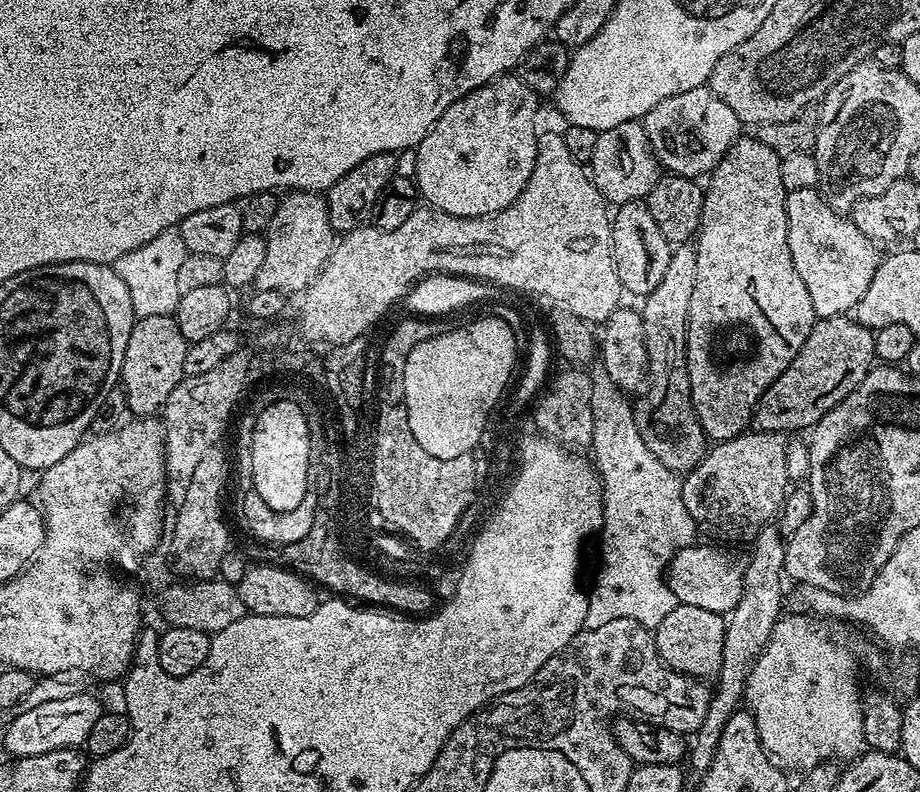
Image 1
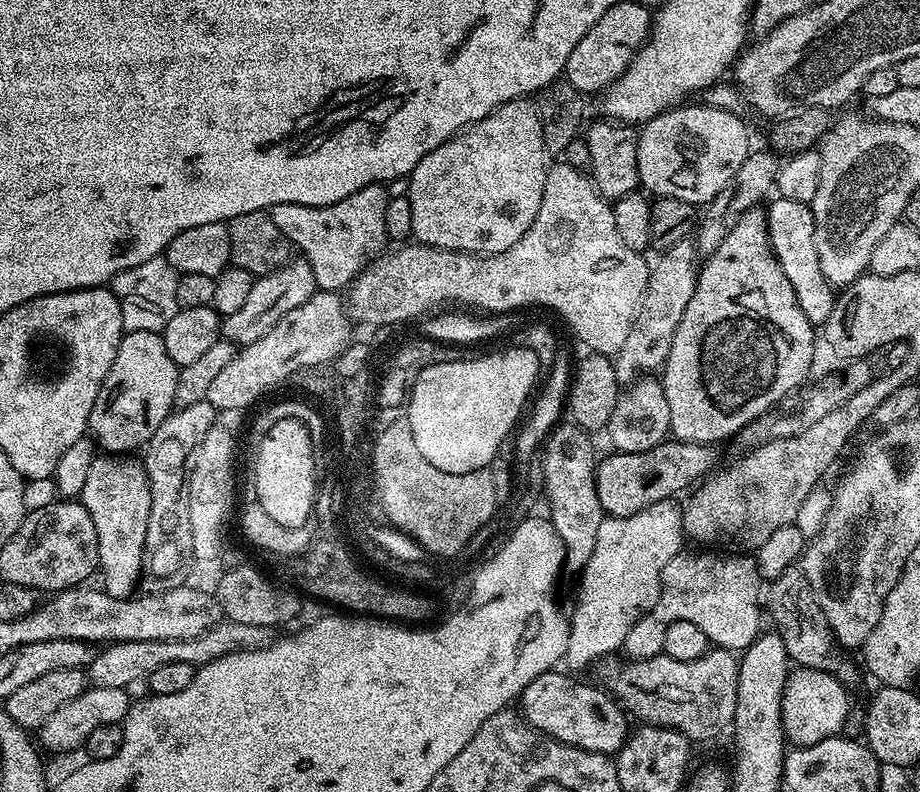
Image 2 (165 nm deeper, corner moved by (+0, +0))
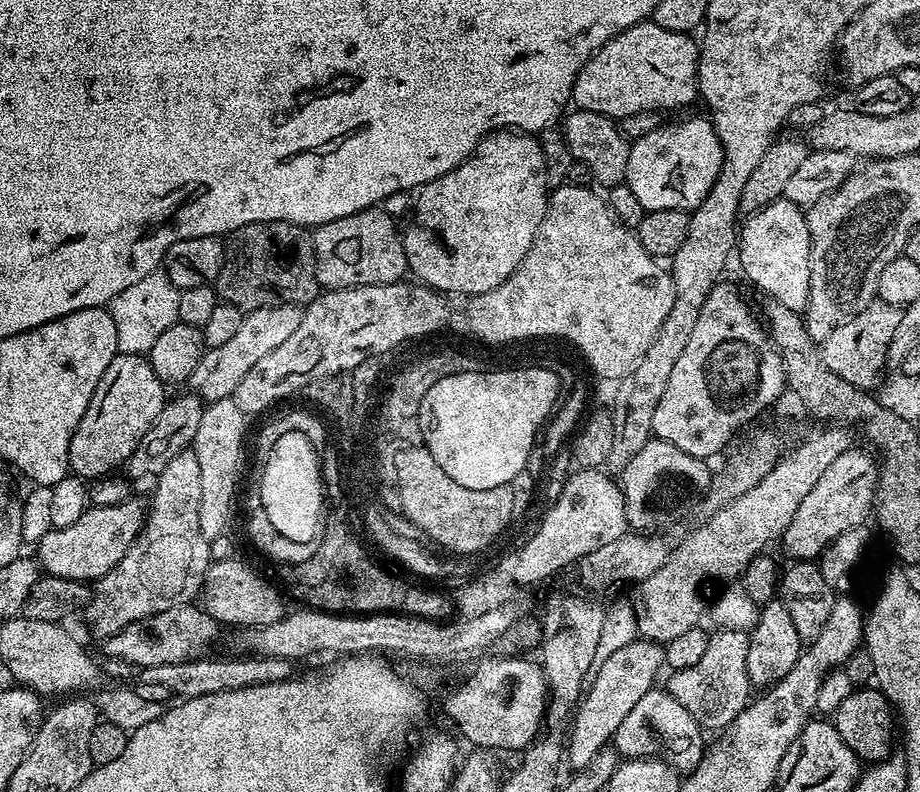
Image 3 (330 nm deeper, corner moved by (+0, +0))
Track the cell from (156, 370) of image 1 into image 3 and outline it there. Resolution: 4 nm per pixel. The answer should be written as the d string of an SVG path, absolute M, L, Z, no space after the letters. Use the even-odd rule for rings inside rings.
M117 354L110 366L106 366L106 374L102 374L102 382L98 382L98 390L94 390L82 422L78 422L78 430L70 442L69 469L85 481L93 482L115 473L119 464L127 465L143 435L163 410L164 392L166 385L156 377L144 356Z

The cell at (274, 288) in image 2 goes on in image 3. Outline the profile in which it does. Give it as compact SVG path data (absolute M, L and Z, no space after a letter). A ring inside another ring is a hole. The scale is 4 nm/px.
M270 304L263 308L253 308L245 315L242 326L231 338L226 338L222 346L209 348L204 357L194 366L194 374L190 381L191 391L204 402L226 400L236 391L238 382L250 374L250 369L256 365L270 350L282 346L294 330L298 330L298 322L302 322L303 311L294 304Z

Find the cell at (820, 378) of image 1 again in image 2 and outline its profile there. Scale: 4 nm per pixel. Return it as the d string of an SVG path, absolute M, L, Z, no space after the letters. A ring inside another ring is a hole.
M675 438L663 440L645 452L613 451L612 456L605 460L603 457L596 466L596 494L601 509L608 516L629 516L654 502L675 497L675 492L687 493L717 467L716 451L710 444Z

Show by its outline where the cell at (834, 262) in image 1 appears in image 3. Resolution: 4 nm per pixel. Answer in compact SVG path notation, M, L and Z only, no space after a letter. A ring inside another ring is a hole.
M781 198L749 215L744 221L738 228L738 256L740 252L741 270L748 275L750 283L757 284L765 292L768 300L777 300L783 306L788 306L790 310L803 313L807 309L810 298L810 258L812 257L812 243L805 209Z

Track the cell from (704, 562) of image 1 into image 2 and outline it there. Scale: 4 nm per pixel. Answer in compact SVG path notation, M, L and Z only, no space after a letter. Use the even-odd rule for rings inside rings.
M700 550L704 552L694 552L692 554L687 554L687 552L681 552L678 555L675 555L674 558L670 560L663 567L663 572L660 575L660 590L659 590L659 598L658 602L655 603L655 606L652 607L650 612L647 612L642 618L638 620L630 628L630 633L624 639L624 647L623 651L625 654L627 653L629 659L644 659L646 657L654 657L659 656L663 653L663 648L665 644L665 632L668 629L668 626L673 624L674 622L684 621L691 622L694 626L698 626L700 630L704 634L706 634L709 643L714 645L715 647L725 648L731 652L741 652L748 648L749 645L756 640L756 637L759 636L762 625L760 625L760 612L762 616L762 588L760 592L760 587L762 587L762 581L760 575L758 574L757 564L755 557L748 555L744 552L737 552L734 550Z

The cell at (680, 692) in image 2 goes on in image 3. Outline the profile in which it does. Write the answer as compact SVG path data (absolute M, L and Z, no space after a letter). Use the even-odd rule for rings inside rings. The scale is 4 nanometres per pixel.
M720 628L708 637L706 654L702 654L698 666L690 666L681 672L673 671L666 683L666 691L675 700L682 702L686 710L696 719L701 729L723 730L738 718L738 714L750 703L750 685L746 674L746 650L748 632ZM716 632L716 633L715 633Z

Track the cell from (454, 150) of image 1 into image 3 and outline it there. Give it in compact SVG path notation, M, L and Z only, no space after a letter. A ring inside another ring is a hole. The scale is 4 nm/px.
M497 130L485 136L471 156L454 170L418 189L410 216L416 228L405 227L402 239L408 272L416 275L413 277L420 284L449 294L478 295L494 290L518 270L548 209L550 189L540 145L541 141L535 135L519 130Z

